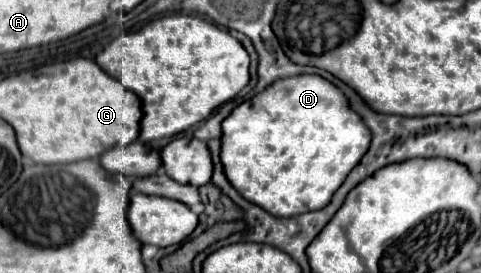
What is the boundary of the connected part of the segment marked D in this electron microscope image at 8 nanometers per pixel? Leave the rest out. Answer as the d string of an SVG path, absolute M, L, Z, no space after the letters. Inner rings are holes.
M294 75L278 79L262 93L240 103L222 121L222 165L232 187L250 203L276 217L294 217L322 209L330 203L334 191L346 175L358 165L370 147L372 133L356 111L350 109L346 95L320 75Z

